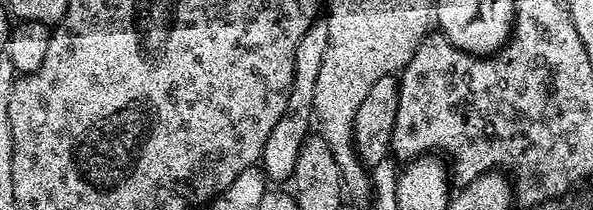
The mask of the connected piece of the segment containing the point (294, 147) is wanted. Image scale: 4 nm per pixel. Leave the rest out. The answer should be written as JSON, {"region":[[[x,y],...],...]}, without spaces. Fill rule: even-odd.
{"region":[[[319,18],[304,32],[300,38],[300,46],[296,46],[296,62],[294,63],[294,88],[290,92],[290,101],[276,122],[272,134],[268,134],[268,142],[262,151],[260,167],[266,173],[267,181],[289,181],[296,169],[296,158],[300,155],[302,142],[312,132],[312,117],[314,115],[314,83],[320,75],[320,62],[324,62],[324,50],[328,50],[328,26],[325,19]]]}

